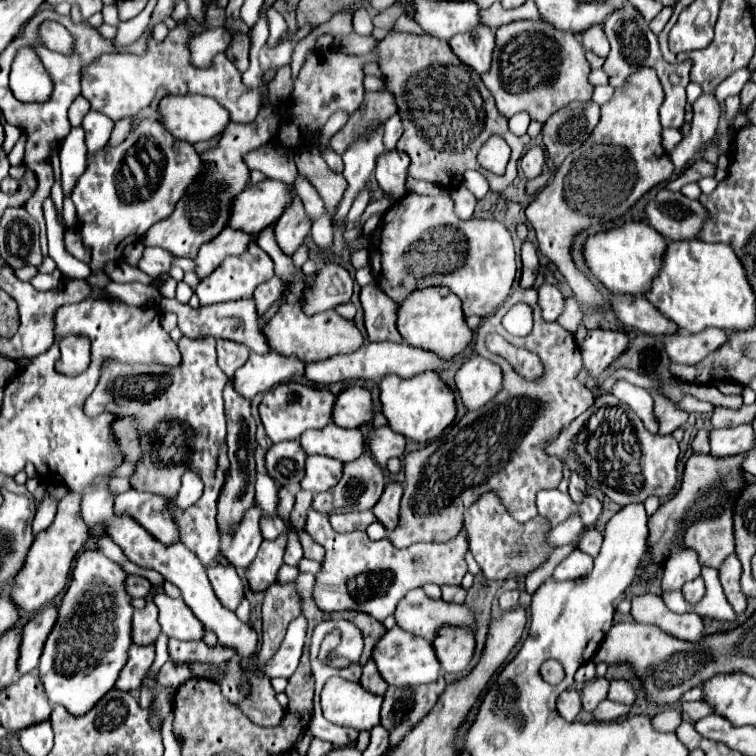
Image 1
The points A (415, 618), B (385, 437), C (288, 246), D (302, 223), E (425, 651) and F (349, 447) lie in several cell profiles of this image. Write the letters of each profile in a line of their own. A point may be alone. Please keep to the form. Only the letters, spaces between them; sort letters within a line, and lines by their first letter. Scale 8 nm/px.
A
B
C D
E
F

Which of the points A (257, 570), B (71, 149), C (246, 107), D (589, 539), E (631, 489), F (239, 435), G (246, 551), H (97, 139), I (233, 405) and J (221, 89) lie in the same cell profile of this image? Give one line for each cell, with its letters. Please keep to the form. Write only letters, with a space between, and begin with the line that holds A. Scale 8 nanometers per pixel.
A
B
C J
D
E
F I
G
H

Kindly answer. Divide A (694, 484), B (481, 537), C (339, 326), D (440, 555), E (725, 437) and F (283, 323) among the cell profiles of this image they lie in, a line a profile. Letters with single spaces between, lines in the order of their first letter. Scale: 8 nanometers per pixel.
A
B
C F
D
E

